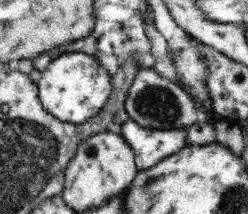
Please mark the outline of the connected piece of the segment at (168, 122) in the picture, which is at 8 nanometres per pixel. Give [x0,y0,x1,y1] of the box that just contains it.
[124,67,202,130]

